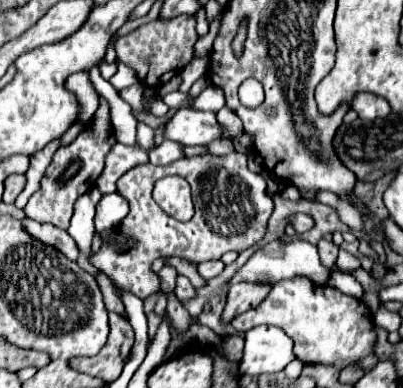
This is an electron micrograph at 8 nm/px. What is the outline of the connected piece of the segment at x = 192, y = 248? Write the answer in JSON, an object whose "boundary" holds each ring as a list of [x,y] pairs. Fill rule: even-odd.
{"boundary":[[[238,151],[220,159],[214,155],[180,159],[166,167],[156,167],[152,163],[138,165],[118,179],[118,193],[130,203],[130,213],[116,227],[114,237],[102,239],[100,249],[92,253],[88,261],[106,273],[120,291],[128,291],[142,301],[160,291],[160,277],[152,271],[154,259],[176,255],[200,265],[220,259],[226,251],[248,249],[264,237],[266,221],[274,209],[266,193],[266,181],[260,173],[252,173],[246,167],[246,153]],[[164,175],[180,175],[190,183],[196,209],[190,221],[176,221],[152,199],[152,187]],[[128,241],[134,245],[128,245]]]}

